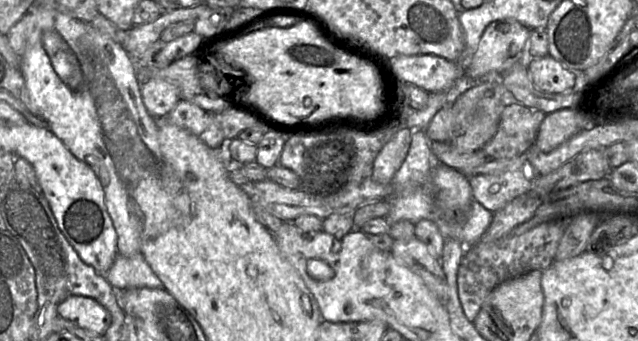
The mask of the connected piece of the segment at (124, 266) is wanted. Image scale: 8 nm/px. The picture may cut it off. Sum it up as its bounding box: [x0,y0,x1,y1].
[105,253,163,291]

